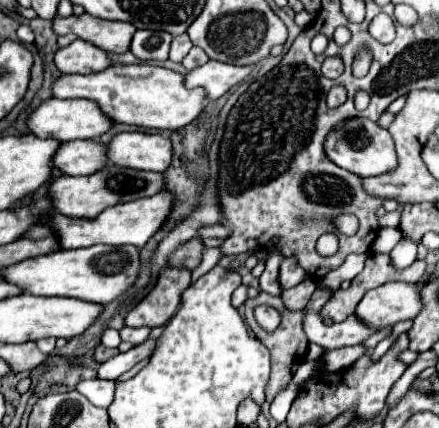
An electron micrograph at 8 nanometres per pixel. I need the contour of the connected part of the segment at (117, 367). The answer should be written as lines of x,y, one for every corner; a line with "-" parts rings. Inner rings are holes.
149,338
147,342
143,342
143,344
135,346
135,348
131,348
129,352
117,354
117,356
113,356
111,360
99,364
99,368
97,368
97,378
99,378
99,380
113,380
113,382
115,382
121,374
125,374
127,370
131,370
137,362
141,362
141,360
147,358
147,356
151,356
153,352
155,352
155,340

